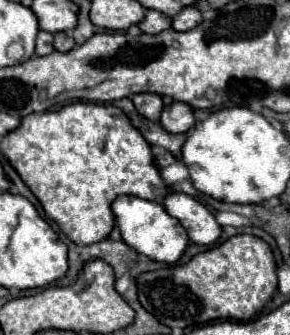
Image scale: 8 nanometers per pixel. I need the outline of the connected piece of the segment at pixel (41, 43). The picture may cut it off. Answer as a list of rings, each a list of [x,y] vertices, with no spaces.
[[[40,31],[36,39],[36,55],[50,55],[54,51],[54,35],[48,31]]]

